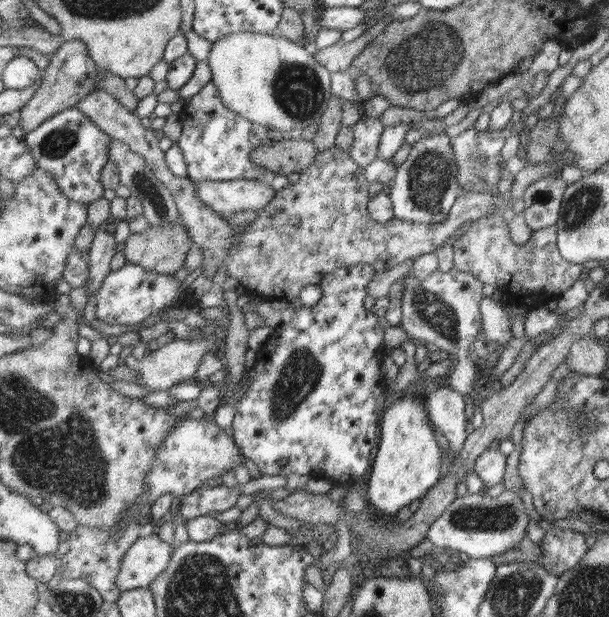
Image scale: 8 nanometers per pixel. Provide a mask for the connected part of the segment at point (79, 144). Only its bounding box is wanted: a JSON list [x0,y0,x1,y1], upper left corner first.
[23,107,112,206]

